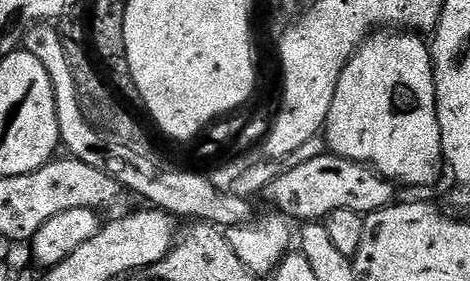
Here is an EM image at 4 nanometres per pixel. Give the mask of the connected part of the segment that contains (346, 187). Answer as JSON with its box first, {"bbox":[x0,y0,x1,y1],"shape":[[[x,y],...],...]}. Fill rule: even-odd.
{"bbox":[267,153,398,225],"shape":[[[326,153],[277,176],[268,185],[267,194],[280,214],[290,221],[298,219],[298,224],[304,225],[328,219],[335,209],[351,209],[363,216],[371,211],[382,211],[393,206],[398,198],[396,190],[392,179],[384,179],[372,167]]]}

